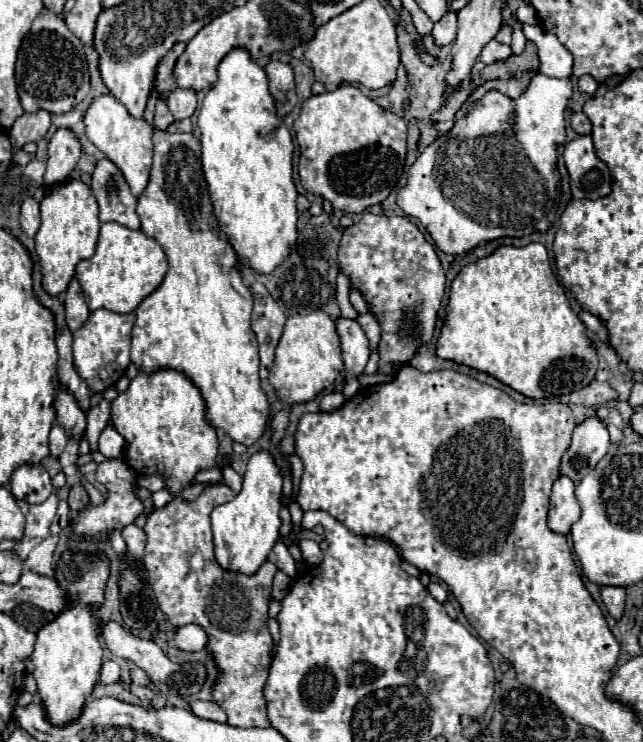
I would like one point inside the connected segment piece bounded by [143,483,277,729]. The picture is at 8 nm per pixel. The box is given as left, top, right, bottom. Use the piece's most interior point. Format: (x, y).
(191, 588)

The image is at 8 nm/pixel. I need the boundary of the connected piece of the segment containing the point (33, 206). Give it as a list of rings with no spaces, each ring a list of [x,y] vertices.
[[[27,197],[21,205],[21,229],[25,231],[25,235],[35,237],[37,229],[41,225],[39,219],[39,203],[33,197]]]

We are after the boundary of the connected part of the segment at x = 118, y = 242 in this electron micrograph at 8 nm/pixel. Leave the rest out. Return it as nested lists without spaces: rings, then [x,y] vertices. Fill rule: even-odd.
[[[119,223],[101,225],[95,255],[81,261],[75,269],[75,277],[87,297],[89,309],[109,309],[113,313],[133,313],[137,305],[163,281],[165,273],[167,257],[161,245],[147,237],[141,229],[133,231]]]

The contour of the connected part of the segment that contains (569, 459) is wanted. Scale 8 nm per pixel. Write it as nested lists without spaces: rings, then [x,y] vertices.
[[[587,419],[577,425],[569,449],[561,459],[561,475],[579,483],[609,451],[609,433],[601,419]]]

